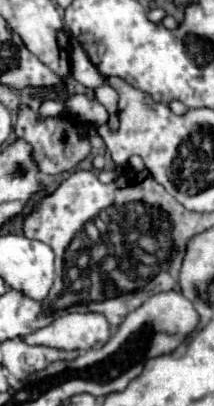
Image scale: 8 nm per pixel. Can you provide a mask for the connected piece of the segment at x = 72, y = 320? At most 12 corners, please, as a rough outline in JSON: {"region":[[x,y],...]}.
{"region":[[68,313],[22,337],[28,345],[92,349],[110,339],[100,313]]}

